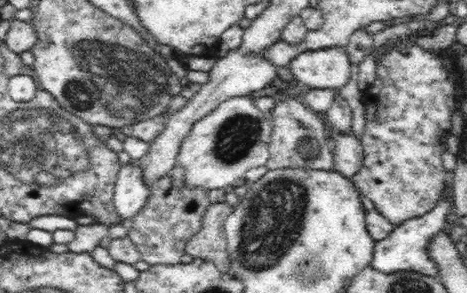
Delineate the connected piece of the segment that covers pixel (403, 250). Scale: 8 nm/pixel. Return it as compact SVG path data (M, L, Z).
M439 200L436 207L425 213L422 217L412 218L394 227L394 231L390 231L390 235L386 235L384 239L375 241L374 253L370 266L377 268L378 271L385 273L394 273L408 270L411 272L421 273L432 277L436 276L436 264L428 258L426 254L426 245L428 239L446 228L446 217L450 213L450 204Z

